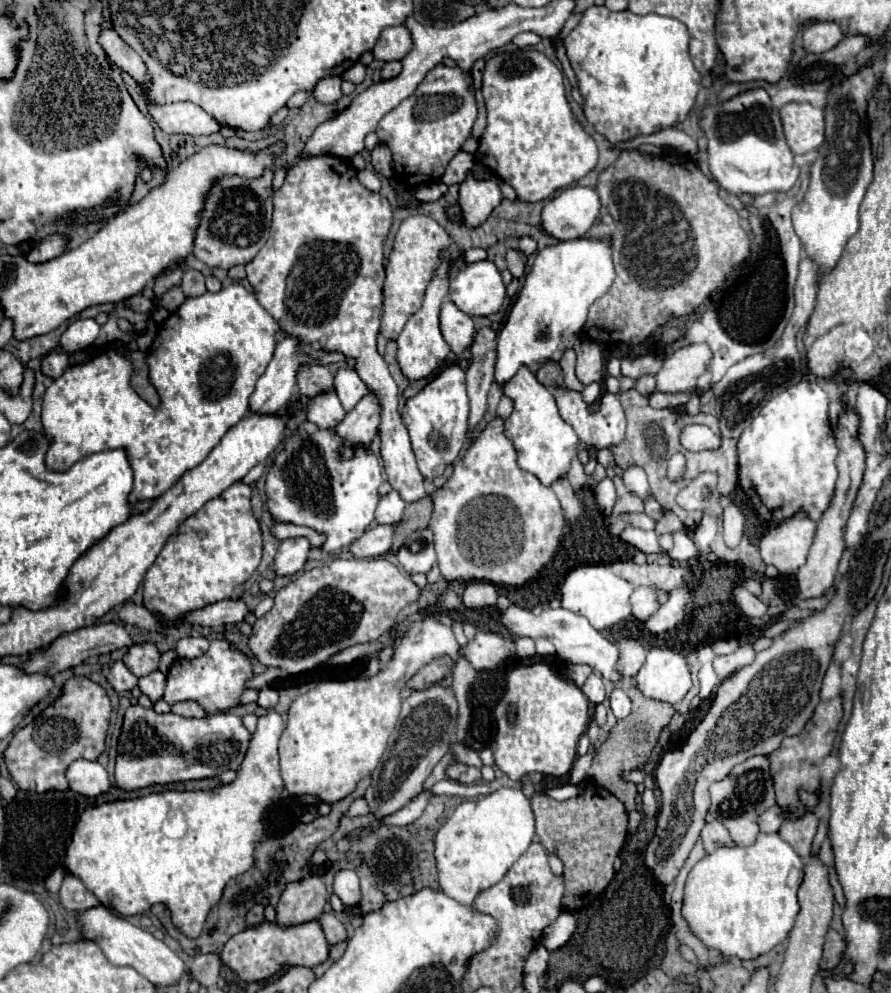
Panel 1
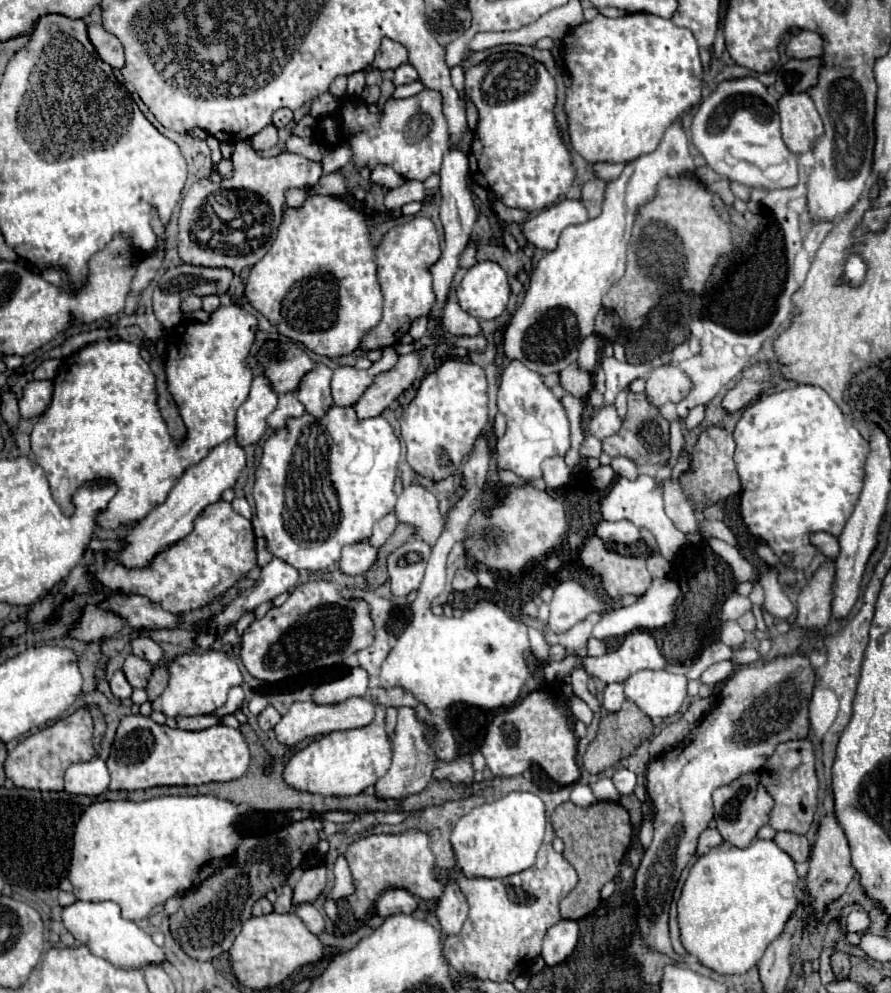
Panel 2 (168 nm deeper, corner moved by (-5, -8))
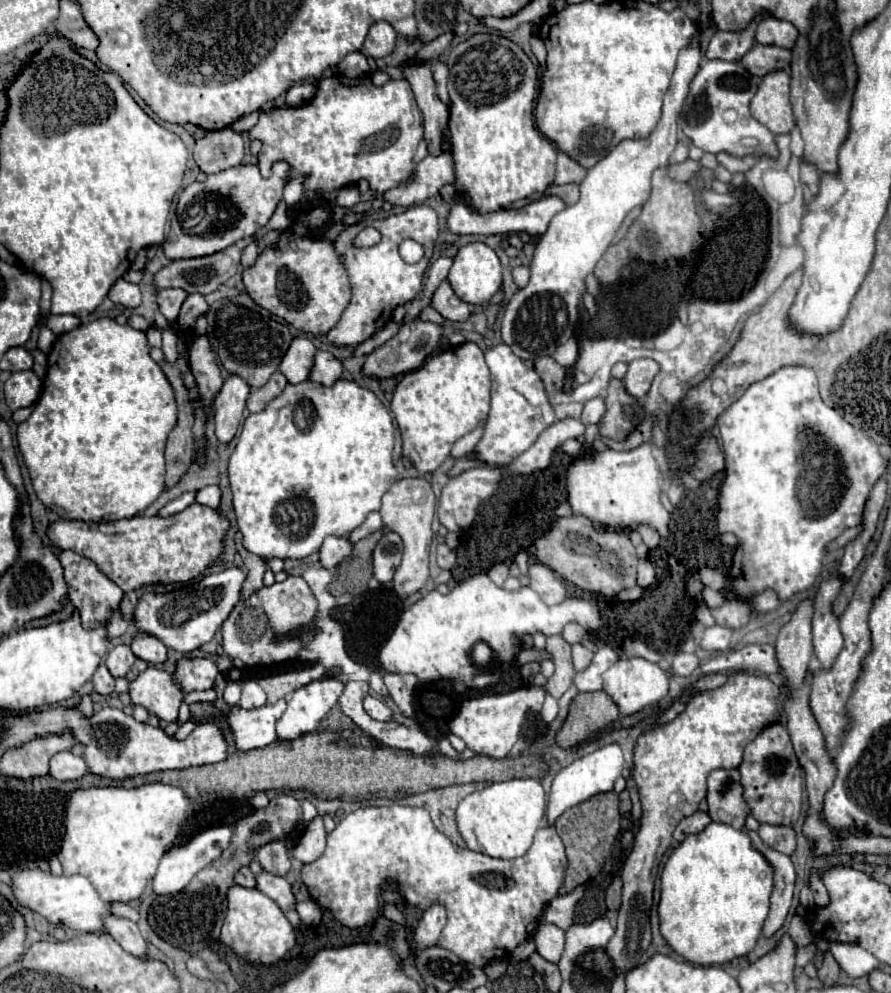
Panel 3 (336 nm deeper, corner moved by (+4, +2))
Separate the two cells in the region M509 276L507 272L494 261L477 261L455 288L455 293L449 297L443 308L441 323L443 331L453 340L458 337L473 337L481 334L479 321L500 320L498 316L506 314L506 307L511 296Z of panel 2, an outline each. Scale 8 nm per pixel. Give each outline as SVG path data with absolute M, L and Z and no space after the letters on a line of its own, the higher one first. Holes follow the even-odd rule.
M477 261L455 288L455 298L464 312L478 321L500 320L511 296L509 276L494 261Z
M454 294L449 297L443 308L441 323L443 323L445 335L453 340L458 337L473 337L481 334L481 326L477 318L470 316L460 308Z

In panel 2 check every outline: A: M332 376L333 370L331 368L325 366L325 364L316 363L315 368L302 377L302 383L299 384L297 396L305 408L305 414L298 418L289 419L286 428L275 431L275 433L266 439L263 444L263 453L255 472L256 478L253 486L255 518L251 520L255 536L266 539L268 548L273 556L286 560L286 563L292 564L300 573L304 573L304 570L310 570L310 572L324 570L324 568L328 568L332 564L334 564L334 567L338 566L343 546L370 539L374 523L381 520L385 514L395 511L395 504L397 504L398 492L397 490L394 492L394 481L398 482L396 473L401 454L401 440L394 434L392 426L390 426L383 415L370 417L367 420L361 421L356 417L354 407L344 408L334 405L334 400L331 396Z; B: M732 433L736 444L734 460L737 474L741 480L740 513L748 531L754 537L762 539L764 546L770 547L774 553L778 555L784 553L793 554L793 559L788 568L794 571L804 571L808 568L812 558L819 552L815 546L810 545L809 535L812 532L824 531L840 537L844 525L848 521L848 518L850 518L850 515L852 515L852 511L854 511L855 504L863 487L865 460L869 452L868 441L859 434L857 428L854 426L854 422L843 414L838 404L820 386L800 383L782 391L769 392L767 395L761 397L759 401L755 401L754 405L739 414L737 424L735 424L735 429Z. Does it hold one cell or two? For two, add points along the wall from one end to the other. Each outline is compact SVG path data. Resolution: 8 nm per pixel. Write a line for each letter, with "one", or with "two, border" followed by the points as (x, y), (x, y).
A: two, border (333, 405), (320, 419), (305, 413)
B: one

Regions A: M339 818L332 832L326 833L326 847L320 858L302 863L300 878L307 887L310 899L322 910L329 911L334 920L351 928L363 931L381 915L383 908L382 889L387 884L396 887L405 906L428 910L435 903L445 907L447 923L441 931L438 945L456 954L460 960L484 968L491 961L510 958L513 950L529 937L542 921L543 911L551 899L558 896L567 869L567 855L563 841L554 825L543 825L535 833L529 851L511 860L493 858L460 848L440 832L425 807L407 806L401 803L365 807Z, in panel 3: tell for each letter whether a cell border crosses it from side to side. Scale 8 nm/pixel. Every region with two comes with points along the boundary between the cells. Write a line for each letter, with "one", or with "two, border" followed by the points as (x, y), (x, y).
A: one

